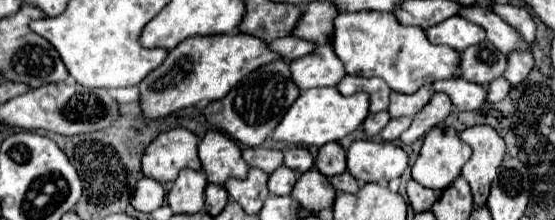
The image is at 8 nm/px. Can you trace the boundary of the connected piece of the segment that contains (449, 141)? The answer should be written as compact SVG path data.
M433 127L423 139L421 153L413 165L413 179L423 187L443 191L459 177L469 157L471 147L459 139L455 129Z

